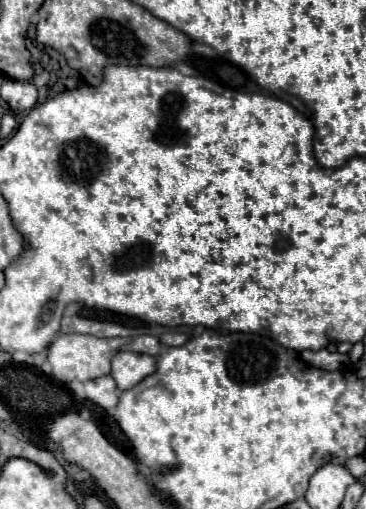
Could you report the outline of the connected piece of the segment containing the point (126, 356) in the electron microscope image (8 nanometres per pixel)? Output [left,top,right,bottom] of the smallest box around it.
[111,351,155,391]

